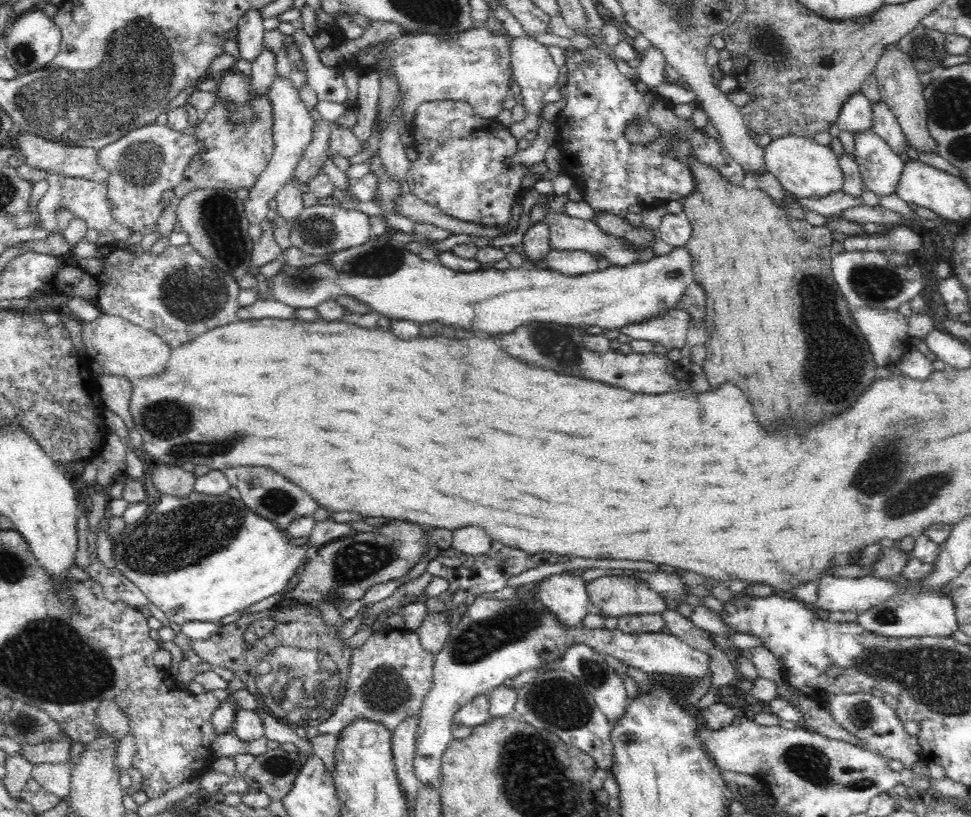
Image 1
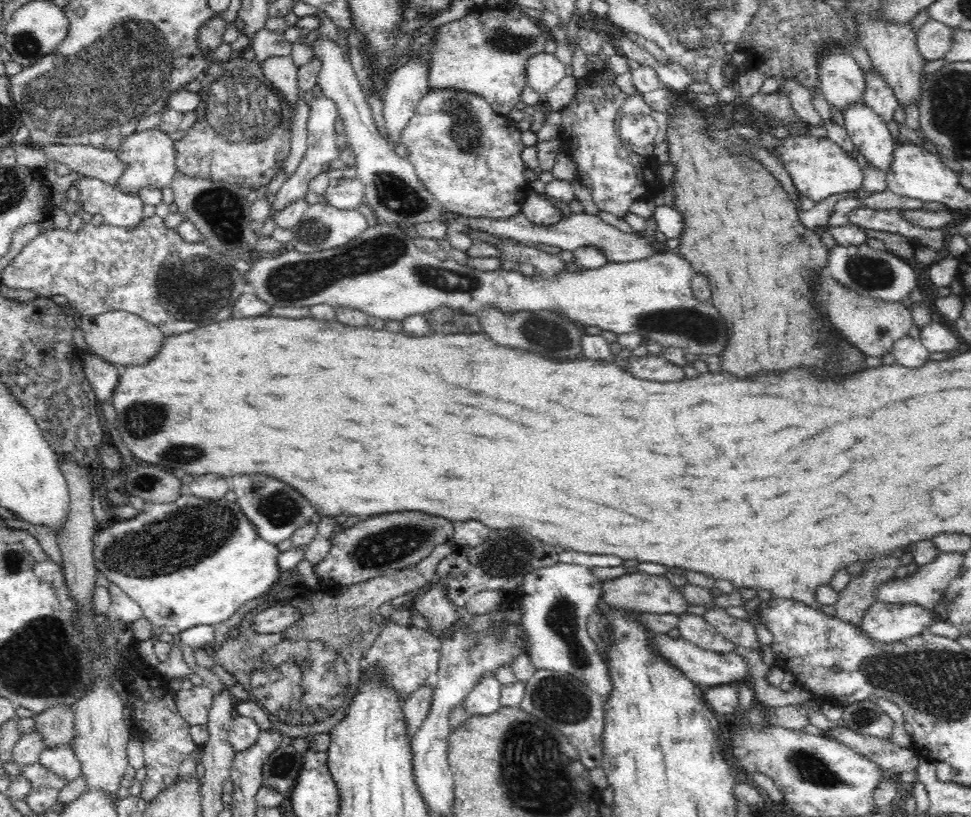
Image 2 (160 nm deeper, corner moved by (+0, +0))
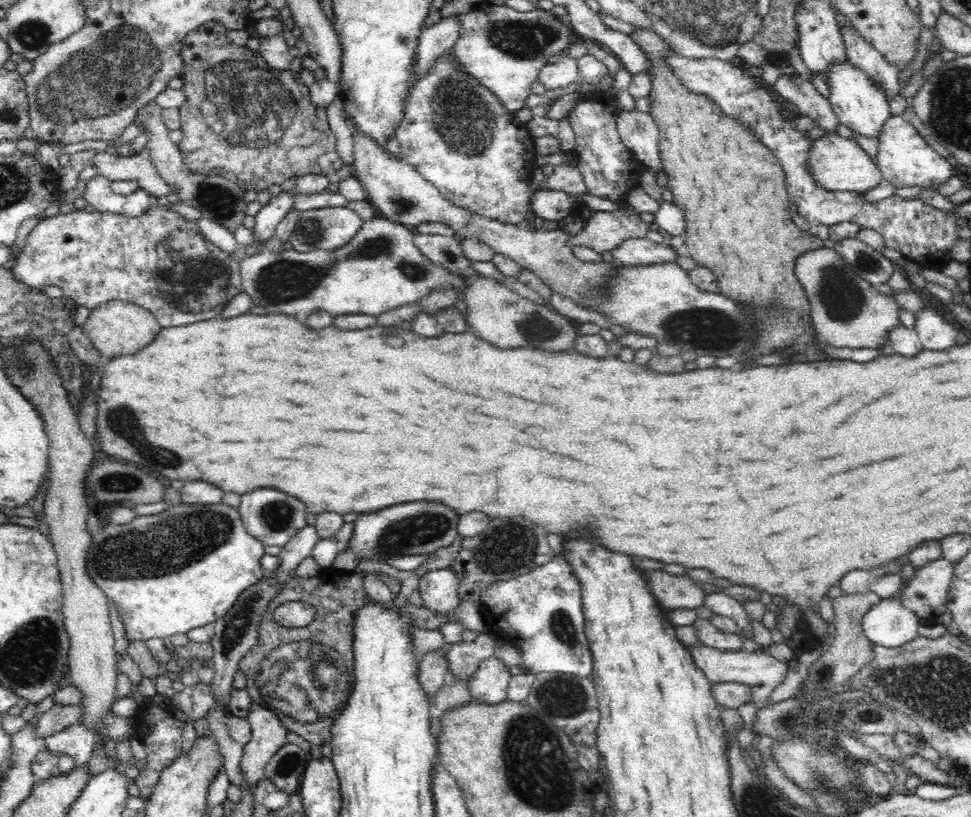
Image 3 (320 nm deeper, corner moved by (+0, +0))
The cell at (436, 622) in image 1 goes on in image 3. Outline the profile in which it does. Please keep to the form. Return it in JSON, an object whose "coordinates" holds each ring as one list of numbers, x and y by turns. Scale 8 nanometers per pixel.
{"coordinates":[[450,567,427,572,420,578,417,590,423,599,423,606,438,615,452,614,461,601,458,576]]}

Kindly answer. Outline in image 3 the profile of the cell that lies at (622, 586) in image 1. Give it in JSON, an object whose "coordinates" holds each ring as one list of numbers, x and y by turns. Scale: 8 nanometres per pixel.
{"coordinates":[[664,570,644,573,654,599,664,610,696,609,704,605,706,592,700,587,700,582,692,580,687,574,675,575]]}

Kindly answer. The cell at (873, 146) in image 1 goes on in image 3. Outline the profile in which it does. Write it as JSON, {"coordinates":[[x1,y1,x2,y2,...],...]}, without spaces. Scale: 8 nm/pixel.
{"coordinates":[[850,60,828,66,825,82,830,88,827,99,840,122,846,124,852,132,877,140,886,119,891,115,884,89,874,81,870,81,870,76,858,69]]}

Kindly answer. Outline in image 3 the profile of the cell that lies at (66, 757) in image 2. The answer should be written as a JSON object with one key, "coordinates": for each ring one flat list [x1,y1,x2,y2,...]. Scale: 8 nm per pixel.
{"coordinates":[[74,723,44,740,46,749,74,757,76,766,86,765,96,745,96,729]]}

